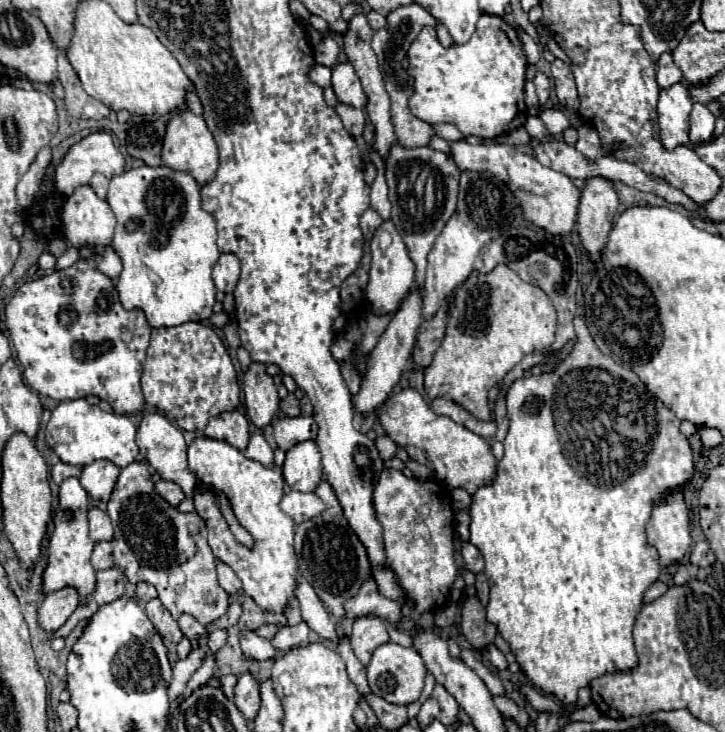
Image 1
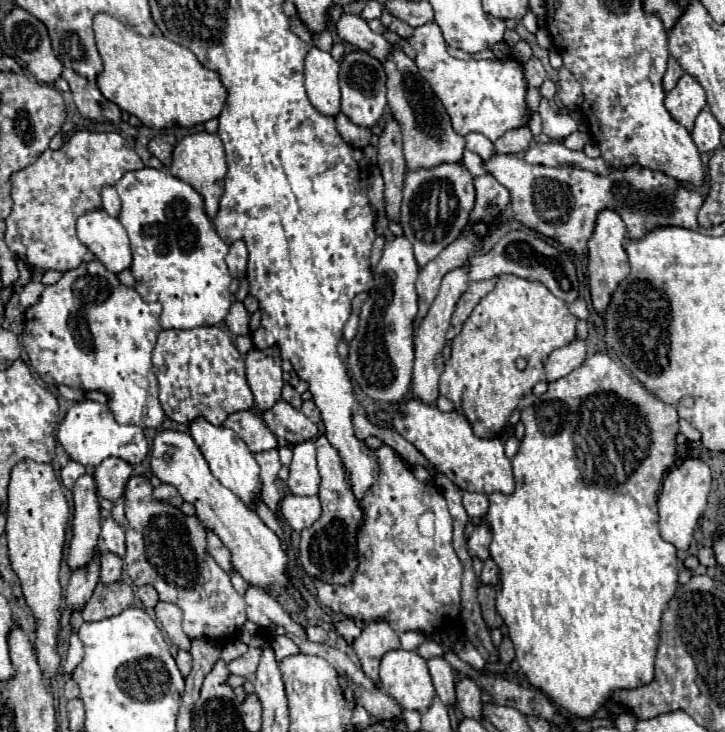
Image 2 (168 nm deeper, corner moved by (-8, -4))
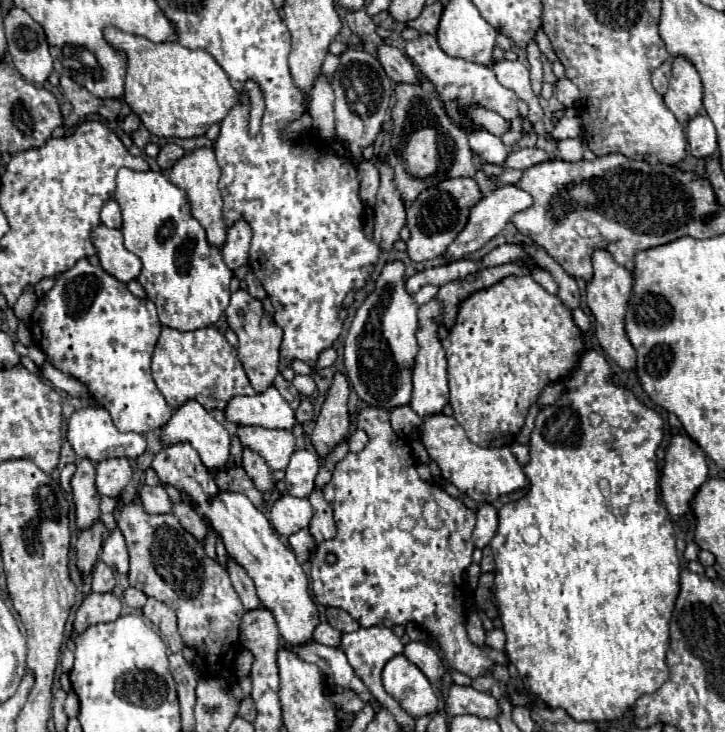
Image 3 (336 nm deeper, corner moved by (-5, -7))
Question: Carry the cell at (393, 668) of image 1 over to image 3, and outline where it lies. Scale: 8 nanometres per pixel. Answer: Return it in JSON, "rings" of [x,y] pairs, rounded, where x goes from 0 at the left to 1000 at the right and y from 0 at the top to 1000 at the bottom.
{"rings":[[[557,893],[543,896],[527,915],[532,945],[568,978],[588,978],[604,970],[604,954],[590,926]]]}

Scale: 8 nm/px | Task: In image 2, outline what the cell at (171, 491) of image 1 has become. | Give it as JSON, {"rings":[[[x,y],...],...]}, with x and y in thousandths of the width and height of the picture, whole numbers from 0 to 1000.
{"rings":[[[222,660],[219,665],[211,668],[211,679],[214,679],[217,684],[225,684],[225,687],[233,687],[233,690],[241,690],[241,693],[250,693],[250,690],[252,690],[252,682],[250,682],[247,671],[244,671],[239,663]]]}

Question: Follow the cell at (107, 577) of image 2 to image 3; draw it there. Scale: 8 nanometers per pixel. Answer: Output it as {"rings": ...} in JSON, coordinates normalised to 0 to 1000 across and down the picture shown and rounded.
{"rings":[[[135,765],[127,781],[127,809],[143,811],[143,809],[152,809],[154,803],[157,803],[157,781],[149,770]]]}

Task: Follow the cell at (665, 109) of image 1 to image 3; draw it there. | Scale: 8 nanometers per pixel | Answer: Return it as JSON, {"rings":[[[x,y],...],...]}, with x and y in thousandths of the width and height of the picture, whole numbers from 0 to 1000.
{"rings":[[[930,79],[924,120],[916,128],[916,142],[938,169],[952,167],[968,150],[968,112],[960,93],[943,82]]]}

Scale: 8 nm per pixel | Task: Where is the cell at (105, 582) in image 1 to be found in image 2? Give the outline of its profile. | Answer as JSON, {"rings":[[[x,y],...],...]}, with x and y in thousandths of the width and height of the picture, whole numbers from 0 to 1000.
{"rings":[[[134,796],[126,818],[114,829],[117,848],[137,848],[164,840],[183,824],[183,807],[175,796]]]}

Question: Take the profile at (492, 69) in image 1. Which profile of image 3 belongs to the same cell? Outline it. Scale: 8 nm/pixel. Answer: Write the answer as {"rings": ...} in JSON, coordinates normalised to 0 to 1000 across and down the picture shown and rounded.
{"rings":[[[582,46],[579,52],[574,55],[566,55],[560,57],[560,77],[568,82],[568,87],[585,101],[585,107],[590,112],[599,115],[607,137],[612,139],[612,148],[615,148],[615,156],[621,158],[621,164],[632,172],[632,175],[662,175],[648,158],[648,148],[654,145],[665,145],[676,153],[684,153],[690,156],[695,164],[706,167],[709,161],[714,161],[714,131],[695,120],[676,90],[665,90],[665,87],[654,87],[654,85],[646,85],[646,82],[637,82],[637,79],[623,79],[618,77],[607,63],[604,63],[604,55],[601,49],[596,46]]]}

